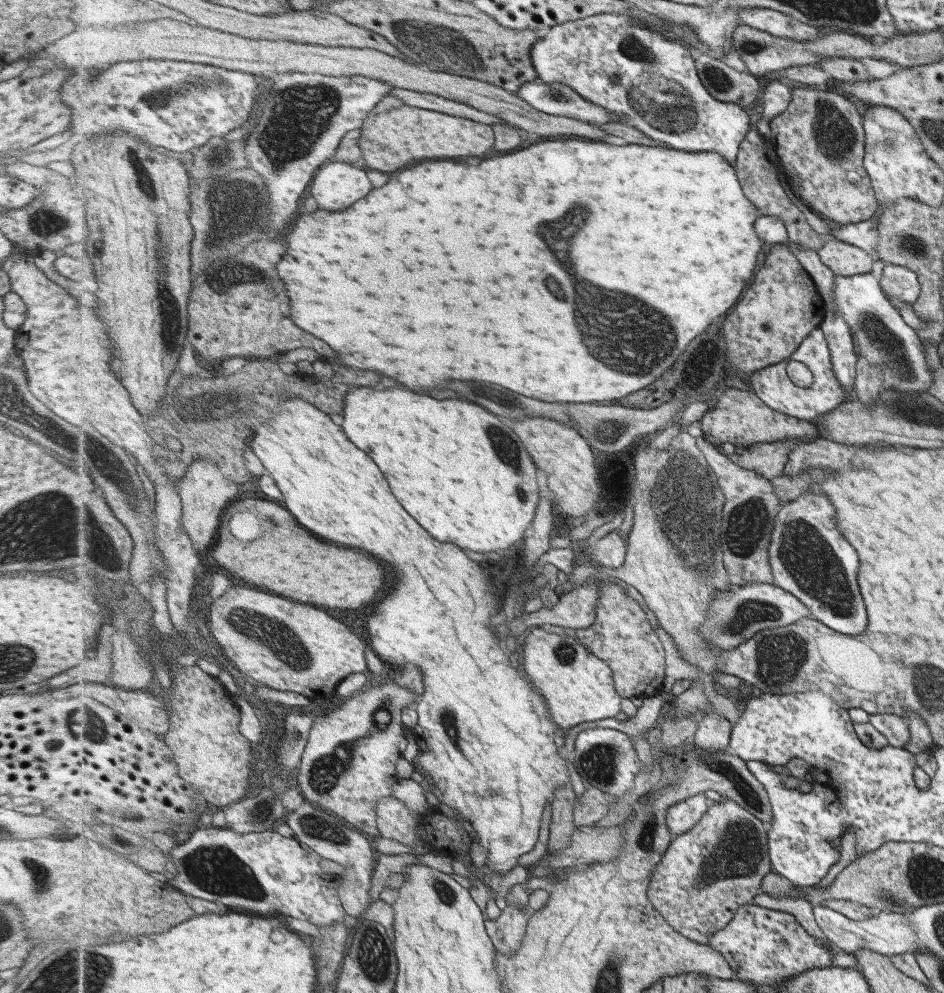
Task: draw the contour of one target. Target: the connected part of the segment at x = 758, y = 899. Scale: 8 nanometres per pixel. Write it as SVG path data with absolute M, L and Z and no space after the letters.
M759 892L755 898L751 900L751 903L791 914L791 916L795 917L796 920L800 922L800 925L815 937L819 943L835 951L832 948L831 942L826 939L826 936L821 932L821 929L814 921L812 916L812 905L800 898L800 896L782 896L781 898L773 898L772 896L767 896L765 893Z

